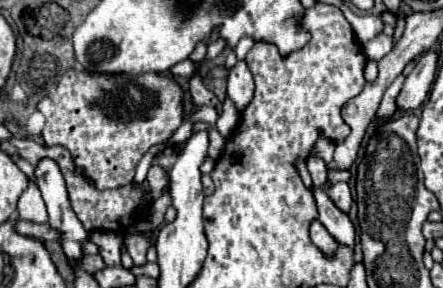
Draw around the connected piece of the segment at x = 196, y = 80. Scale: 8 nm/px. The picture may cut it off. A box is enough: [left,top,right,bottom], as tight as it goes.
[189,72,219,106]

